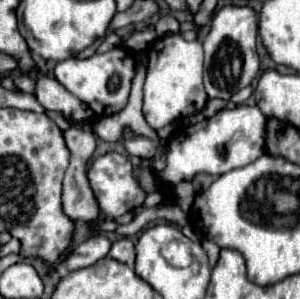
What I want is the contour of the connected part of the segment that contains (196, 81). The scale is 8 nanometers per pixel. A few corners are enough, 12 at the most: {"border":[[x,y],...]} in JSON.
{"border":[[178,33],[148,49],[152,129],[206,105],[202,43]]}

